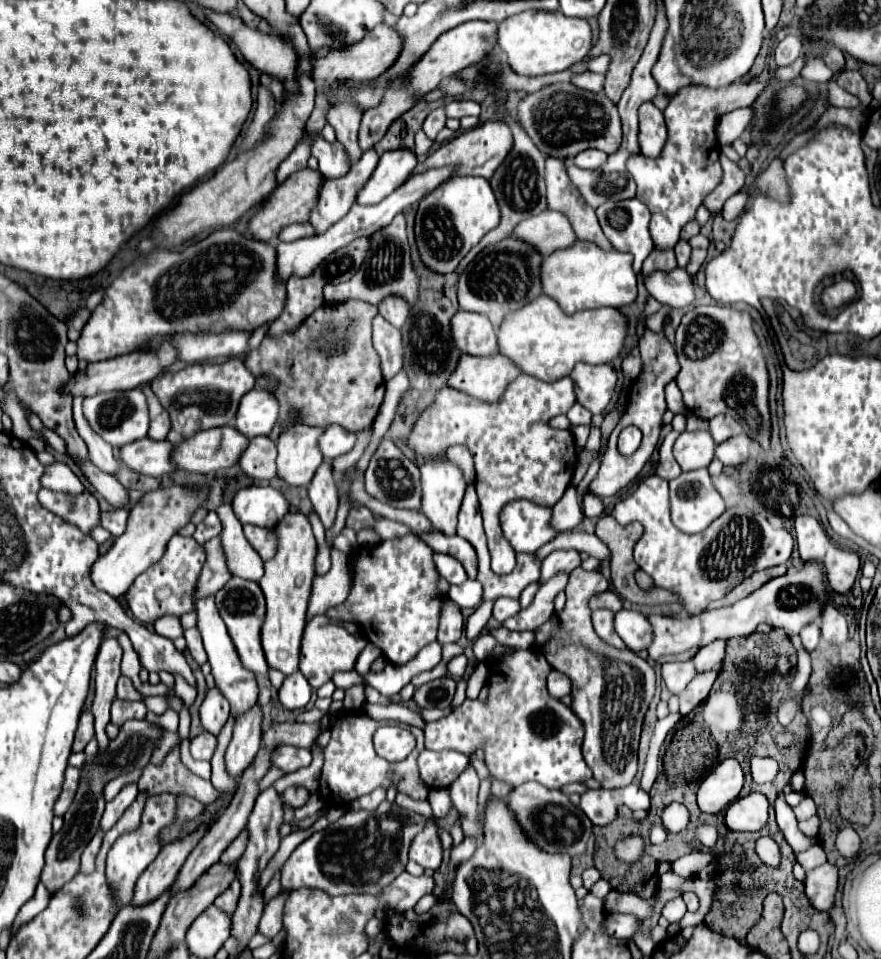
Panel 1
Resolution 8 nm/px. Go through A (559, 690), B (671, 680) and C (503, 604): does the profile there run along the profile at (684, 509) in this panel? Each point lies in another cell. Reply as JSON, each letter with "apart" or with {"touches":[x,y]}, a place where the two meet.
{"A":"apart","B":"apart","C":"apart"}

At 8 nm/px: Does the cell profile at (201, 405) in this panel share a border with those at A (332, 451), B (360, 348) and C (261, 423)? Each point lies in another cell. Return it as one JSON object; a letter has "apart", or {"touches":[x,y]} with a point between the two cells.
{"A":"apart","B":{"touches":[248,369]},"C":{"touches":[239,403]}}

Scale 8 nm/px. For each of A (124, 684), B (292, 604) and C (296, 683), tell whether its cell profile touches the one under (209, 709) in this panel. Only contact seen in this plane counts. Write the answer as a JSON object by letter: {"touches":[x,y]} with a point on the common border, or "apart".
{"A":"apart","B":"apart","C":"apart"}

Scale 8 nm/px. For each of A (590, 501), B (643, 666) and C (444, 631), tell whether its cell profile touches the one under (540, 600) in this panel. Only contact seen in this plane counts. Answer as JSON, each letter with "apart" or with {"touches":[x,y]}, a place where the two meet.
{"A":"apart","B":{"touches":[545,621]},"C":"apart"}

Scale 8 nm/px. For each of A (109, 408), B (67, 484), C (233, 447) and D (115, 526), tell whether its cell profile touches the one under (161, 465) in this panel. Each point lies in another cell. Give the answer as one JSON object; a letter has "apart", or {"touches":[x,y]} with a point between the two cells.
{"A":{"touches":[133,441]},"B":"apart","C":{"touches":[170,460]},"D":"apart"}

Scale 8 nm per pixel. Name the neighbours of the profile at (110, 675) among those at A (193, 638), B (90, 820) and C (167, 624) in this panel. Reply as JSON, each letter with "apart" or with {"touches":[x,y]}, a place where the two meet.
{"A":"apart","B":{"touches":[106,748]},"C":"apart"}

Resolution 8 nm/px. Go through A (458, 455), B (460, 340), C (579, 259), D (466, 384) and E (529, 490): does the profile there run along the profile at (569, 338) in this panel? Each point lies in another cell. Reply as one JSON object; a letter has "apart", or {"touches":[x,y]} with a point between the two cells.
{"A":"apart","B":{"touches":[497,339]},"C":{"touches":[575,311]},"D":{"touches":[511,361]},"E":{"touches":[541,379]}}

